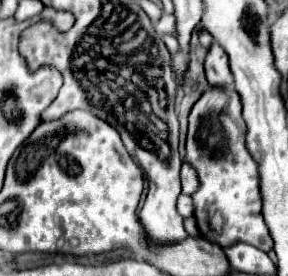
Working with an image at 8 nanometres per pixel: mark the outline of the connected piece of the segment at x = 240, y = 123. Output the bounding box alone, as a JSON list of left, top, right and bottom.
[186,89,272,251]

